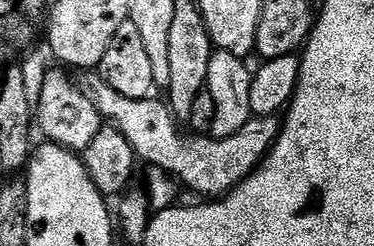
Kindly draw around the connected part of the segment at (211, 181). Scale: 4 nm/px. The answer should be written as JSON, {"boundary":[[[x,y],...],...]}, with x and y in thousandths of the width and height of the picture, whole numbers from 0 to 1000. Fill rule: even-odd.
{"boundary":[[[259,305],[243,313],[235,374],[251,398],[254,435],[270,451],[275,480],[302,520],[318,524],[337,553],[342,581],[353,581],[361,642],[372,659],[393,654],[393,675],[436,687],[441,703],[452,703],[484,748],[489,736],[513,780],[532,785],[540,797],[532,805],[540,809],[591,809],[607,785],[620,780],[666,703],[679,699],[698,671],[701,650],[711,642],[711,626],[722,618],[743,557],[749,492],[741,472],[671,472],[668,492],[652,500],[652,516],[642,516],[642,533],[631,533],[631,549],[588,561],[570,549],[505,549],[508,557],[495,557],[487,545],[489,512],[441,407],[412,411],[409,390],[385,402],[332,402],[332,386],[321,386],[321,370],[299,370],[299,354],[289,354],[289,337],[278,337],[270,313]]]}

